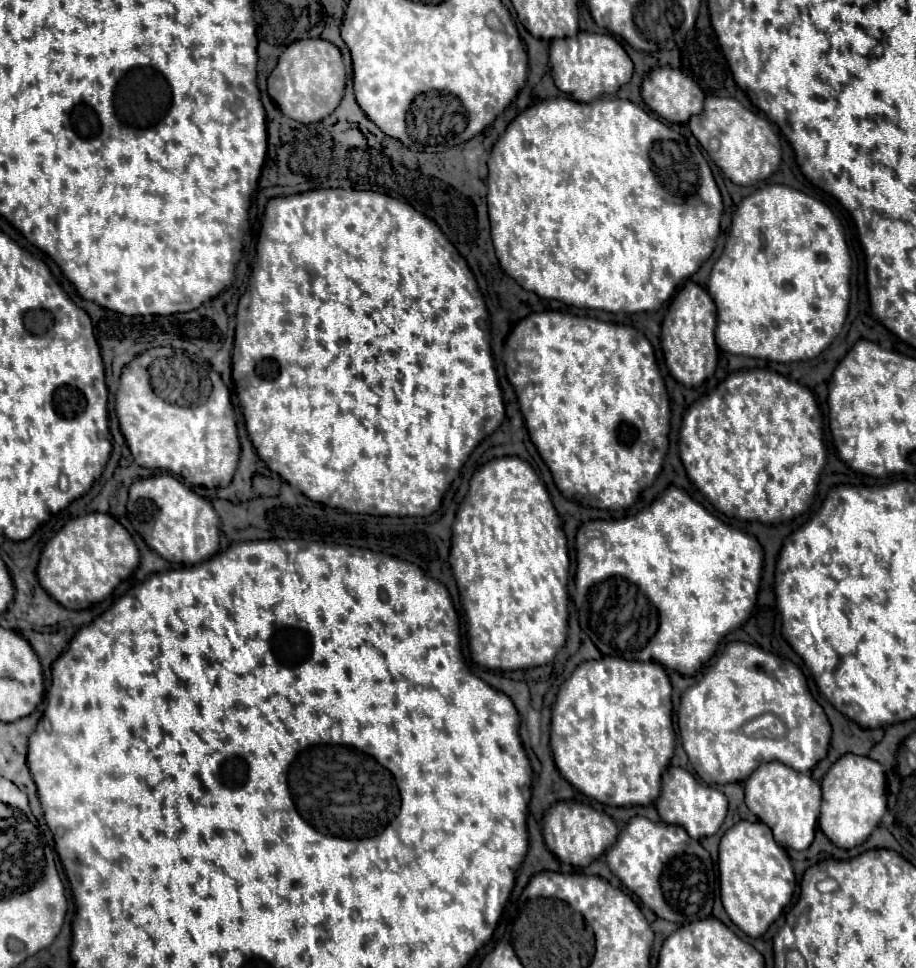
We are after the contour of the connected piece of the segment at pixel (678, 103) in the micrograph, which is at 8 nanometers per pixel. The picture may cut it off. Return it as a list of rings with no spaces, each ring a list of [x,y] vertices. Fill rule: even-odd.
[[[663,66],[651,70],[641,84],[643,102],[661,118],[685,124],[691,114],[703,110],[703,90],[679,68]]]

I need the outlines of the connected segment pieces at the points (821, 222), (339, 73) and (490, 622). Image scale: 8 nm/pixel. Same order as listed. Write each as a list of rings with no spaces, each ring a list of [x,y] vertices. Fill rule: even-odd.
[[[785,184],[757,188],[737,206],[725,250],[707,284],[717,306],[717,346],[731,354],[775,362],[815,358],[843,328],[849,306],[849,274],[851,258],[843,226],[829,206]]]
[[[307,38],[293,42],[281,54],[277,68],[269,76],[269,94],[281,112],[297,122],[311,124],[329,116],[343,98],[345,64],[335,44],[323,38]]]
[[[517,456],[483,464],[467,494],[453,522],[449,564],[469,620],[471,656],[495,670],[547,664],[565,644],[569,604],[567,538],[553,502],[529,462]]]

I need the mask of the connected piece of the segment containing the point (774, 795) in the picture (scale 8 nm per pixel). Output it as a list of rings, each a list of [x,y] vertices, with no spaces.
[[[767,762],[761,764],[747,780],[745,780],[745,804],[749,810],[765,822],[779,846],[787,850],[807,850],[815,836],[815,826],[819,818],[821,804],[821,786],[809,774],[791,770],[783,762]]]

